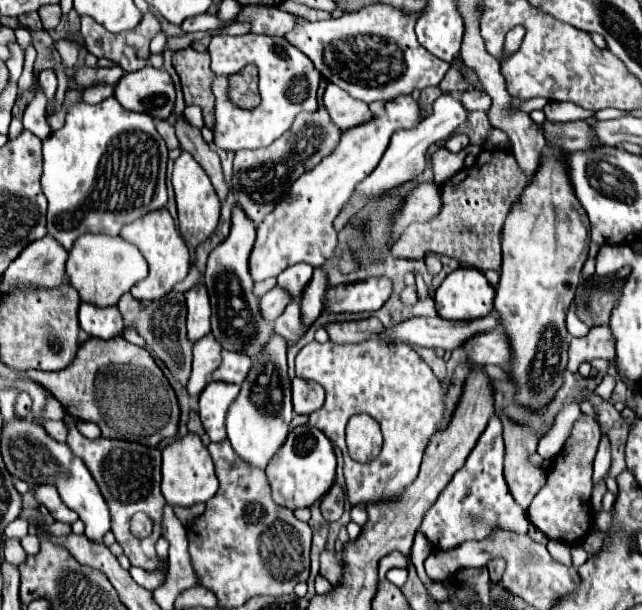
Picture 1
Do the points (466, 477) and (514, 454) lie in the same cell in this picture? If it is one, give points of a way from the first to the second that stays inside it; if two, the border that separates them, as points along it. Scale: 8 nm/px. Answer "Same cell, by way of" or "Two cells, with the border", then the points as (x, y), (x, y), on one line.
Two cells, with the border (499, 417), (502, 422), (502, 435), (505, 445), (505, 482), (515, 502), (521, 508), (526, 509)

